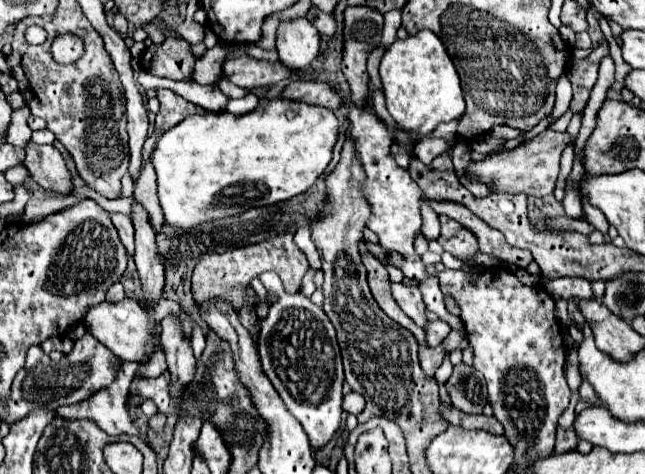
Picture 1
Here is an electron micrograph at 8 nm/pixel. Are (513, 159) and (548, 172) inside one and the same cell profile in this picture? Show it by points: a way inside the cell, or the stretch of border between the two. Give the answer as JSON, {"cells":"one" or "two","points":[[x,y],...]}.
{"cells":"one","points":[[540,171]]}

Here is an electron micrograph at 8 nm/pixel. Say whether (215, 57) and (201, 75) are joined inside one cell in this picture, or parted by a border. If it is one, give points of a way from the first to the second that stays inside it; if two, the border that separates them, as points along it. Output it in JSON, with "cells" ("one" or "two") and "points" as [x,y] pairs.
{"cells":"one","points":[[205,66]]}

